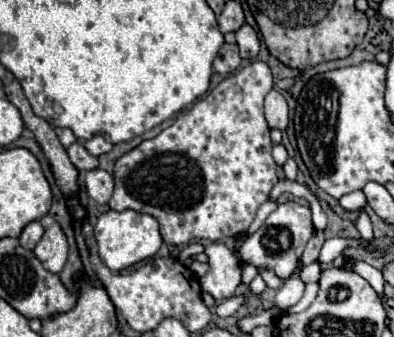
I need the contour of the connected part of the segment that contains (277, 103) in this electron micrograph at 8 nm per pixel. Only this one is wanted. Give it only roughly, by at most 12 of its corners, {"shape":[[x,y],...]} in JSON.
{"shape":[[279,91],[265,97],[265,119],[271,129],[287,127],[287,101]]}

